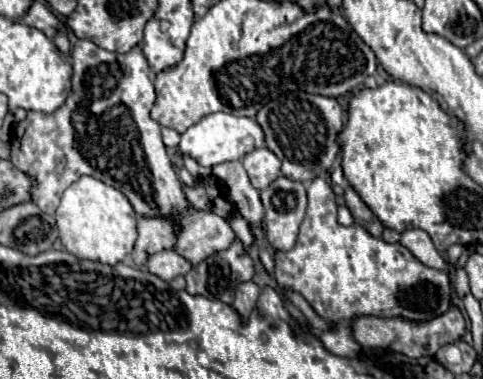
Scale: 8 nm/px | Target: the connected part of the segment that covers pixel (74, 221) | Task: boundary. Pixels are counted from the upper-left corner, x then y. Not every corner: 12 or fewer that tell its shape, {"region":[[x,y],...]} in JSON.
{"region":[[81,177],[55,217],[79,259],[117,265],[137,241],[119,189]]}

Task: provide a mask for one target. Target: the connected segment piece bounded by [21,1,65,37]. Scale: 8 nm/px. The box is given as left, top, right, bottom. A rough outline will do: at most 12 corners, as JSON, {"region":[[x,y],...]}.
{"region":[[31,1],[21,21],[53,37],[65,27],[43,3]]}

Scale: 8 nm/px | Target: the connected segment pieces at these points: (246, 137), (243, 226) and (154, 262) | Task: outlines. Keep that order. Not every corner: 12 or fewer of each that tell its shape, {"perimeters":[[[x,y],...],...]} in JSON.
{"perimeters":[[[211,113],[181,135],[203,167],[265,147],[249,117]],[[233,209],[229,224],[248,250],[254,242],[247,222]],[[173,249],[151,255],[147,267],[163,281],[187,275],[191,261]]]}

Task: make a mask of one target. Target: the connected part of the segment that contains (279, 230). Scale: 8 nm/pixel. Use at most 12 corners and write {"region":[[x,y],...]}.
{"region":[[279,175],[261,191],[267,239],[295,245],[307,187]]}

